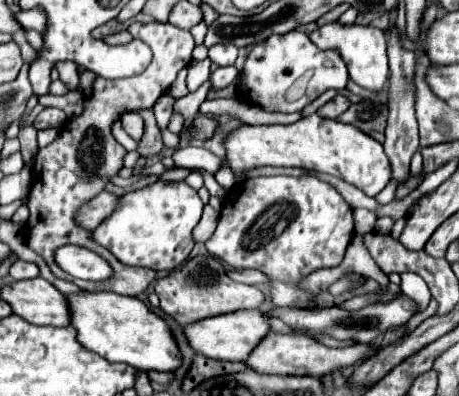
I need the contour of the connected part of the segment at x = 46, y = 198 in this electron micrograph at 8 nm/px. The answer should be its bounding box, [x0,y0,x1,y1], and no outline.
[23,22,193,296]

